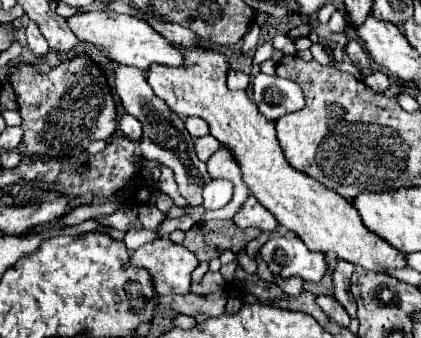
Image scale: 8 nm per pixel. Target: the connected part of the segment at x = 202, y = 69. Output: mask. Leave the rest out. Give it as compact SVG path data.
M196 48L184 50L182 68L160 64L150 66L148 84L152 86L156 96L162 98L180 118L200 116L208 122L210 134L218 138L220 144L232 148L236 160L242 166L242 178L248 184L250 194L254 194L282 226L296 232L310 250L324 254L332 252L338 258L372 272L404 268L404 254L400 254L380 236L372 234L362 224L360 214L350 200L288 166L274 132L274 124L260 114L246 92L232 92L226 88L226 72L228 62L224 54L210 48Z

